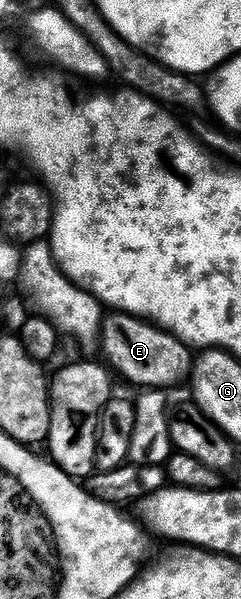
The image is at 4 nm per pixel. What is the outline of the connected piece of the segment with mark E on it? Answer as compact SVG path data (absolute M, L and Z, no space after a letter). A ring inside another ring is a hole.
M119 310L105 315L98 344L104 347L103 359L113 369L116 367L130 383L141 384L140 388L144 390L171 389L171 384L178 380L187 381L194 367L193 349L184 341L139 316L129 316Z

